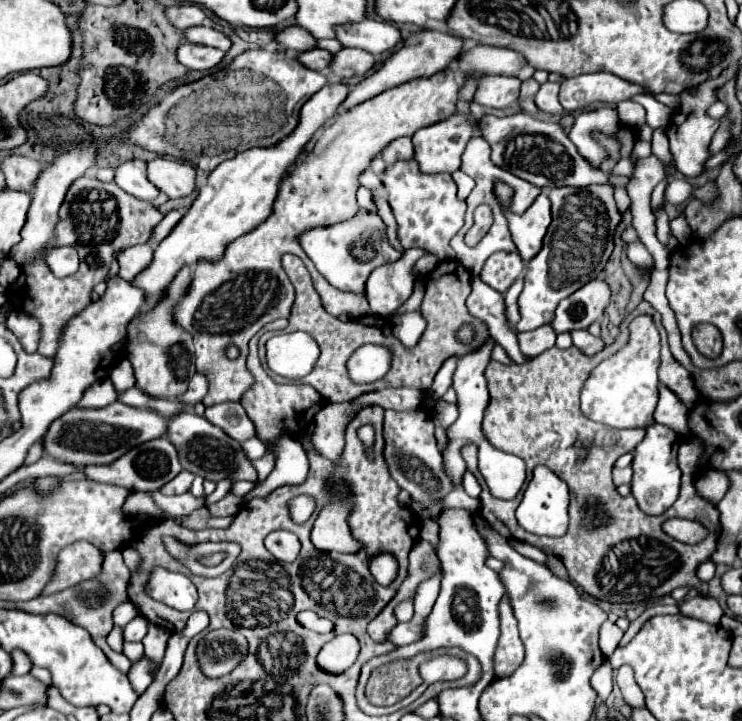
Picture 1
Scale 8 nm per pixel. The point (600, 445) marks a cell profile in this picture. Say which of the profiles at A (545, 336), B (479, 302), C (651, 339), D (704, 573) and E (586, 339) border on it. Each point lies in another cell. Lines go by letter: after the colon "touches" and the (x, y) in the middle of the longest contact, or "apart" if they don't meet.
A: touches (542, 352)
B: touches (522, 363)
C: touches (590, 418)
D: touches (697, 567)
E: touches (587, 353)

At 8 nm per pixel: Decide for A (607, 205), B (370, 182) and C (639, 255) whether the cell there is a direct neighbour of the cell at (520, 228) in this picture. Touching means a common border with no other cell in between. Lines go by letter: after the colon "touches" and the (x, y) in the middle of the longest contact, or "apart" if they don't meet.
A: touches (547, 227)
B: apart
C: apart

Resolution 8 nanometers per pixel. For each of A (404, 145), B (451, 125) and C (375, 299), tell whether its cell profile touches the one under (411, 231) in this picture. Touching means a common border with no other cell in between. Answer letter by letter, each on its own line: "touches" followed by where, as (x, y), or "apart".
A: touches (400, 159)
B: touches (428, 172)
C: touches (417, 248)

